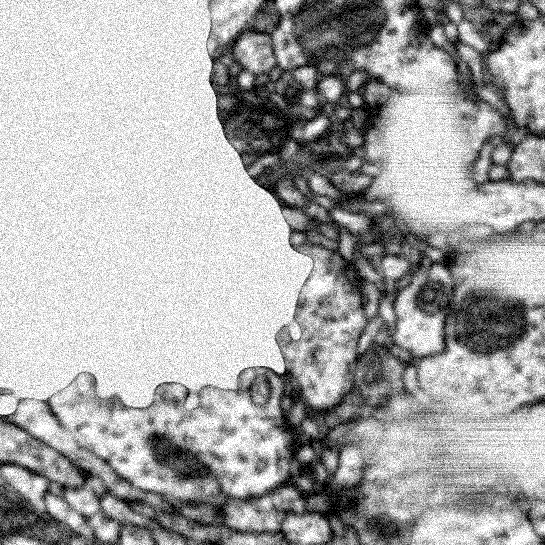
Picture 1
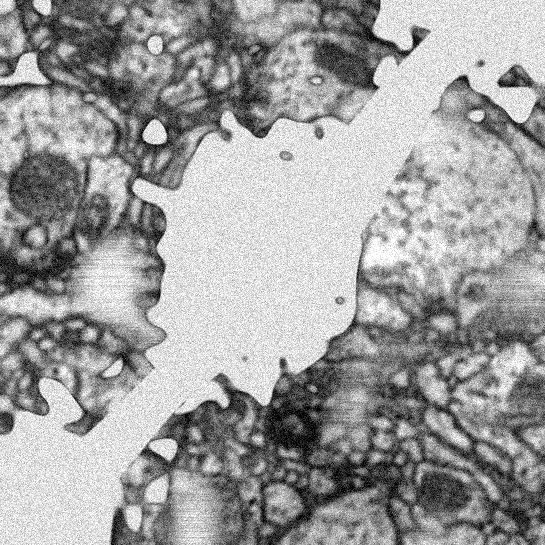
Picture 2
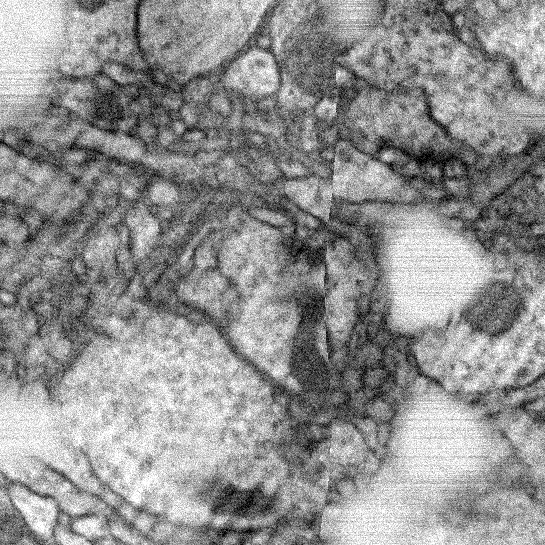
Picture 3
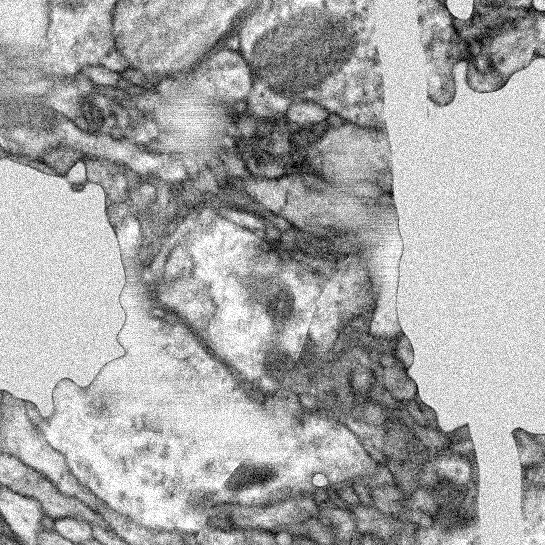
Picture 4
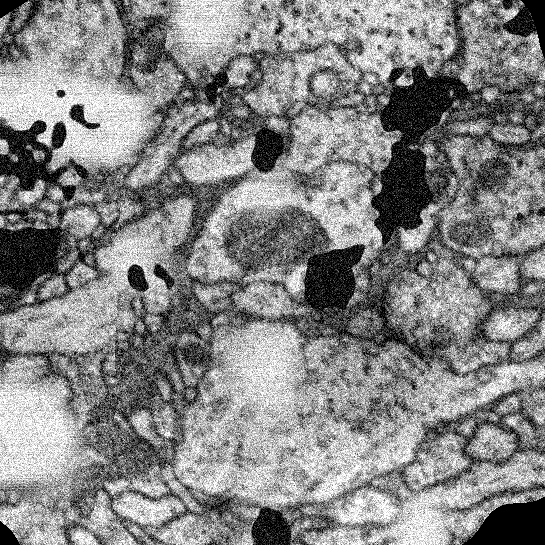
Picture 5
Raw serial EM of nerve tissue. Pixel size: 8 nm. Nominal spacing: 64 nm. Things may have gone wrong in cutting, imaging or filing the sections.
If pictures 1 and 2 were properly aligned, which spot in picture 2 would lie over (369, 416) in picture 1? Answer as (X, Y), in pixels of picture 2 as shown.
(175, 105)

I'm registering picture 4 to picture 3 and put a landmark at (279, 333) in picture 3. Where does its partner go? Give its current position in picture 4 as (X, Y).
(252, 335)

